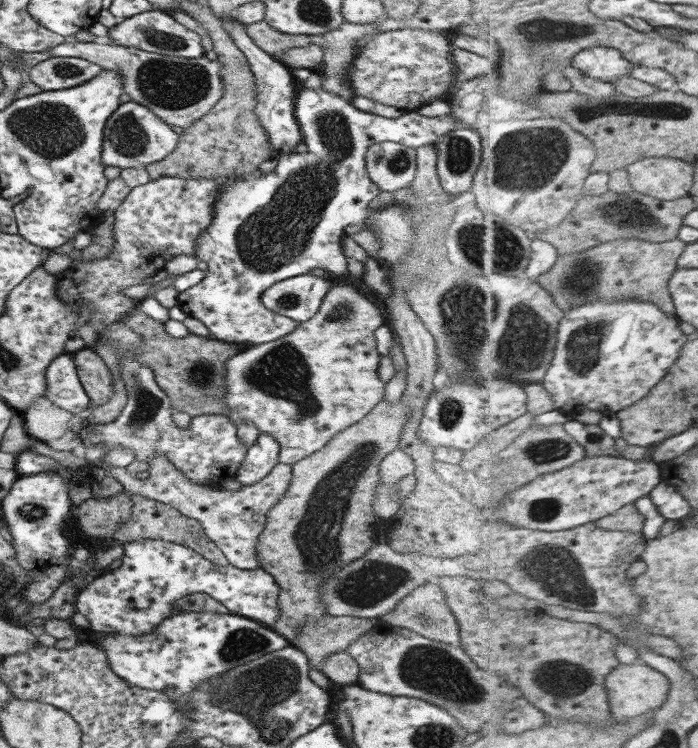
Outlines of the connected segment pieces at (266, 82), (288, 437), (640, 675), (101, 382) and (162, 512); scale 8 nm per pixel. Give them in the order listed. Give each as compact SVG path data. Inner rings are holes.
M236 19L224 20L224 27L250 64L250 71L252 71L254 83L256 83L254 114L258 117L258 123L262 125L262 129L268 133L269 143L273 146L277 155L287 155L293 152L296 144L301 142L303 138L295 116L294 101L297 94L293 86L294 77L291 70L274 57L263 52L261 48L258 48L247 35L246 26L240 24Z
M349 283L334 284L328 291L328 294L324 297L319 311L310 320L305 320L299 323L298 327L290 335L284 336L278 340L272 342L253 345L250 349L238 353L233 356L226 365L226 386L225 395L221 398L221 401L227 406L226 415L234 424L244 421L245 423L254 423L261 433L268 433L274 436L279 444L279 462L282 464L291 464L306 458L318 452L322 447L326 446L335 434L342 432L345 428L356 424L359 420L362 420L366 414L368 414L379 402L384 400L385 395L385 382L380 378L378 369L379 362L382 355L377 351L376 339L374 332L383 326L384 308L380 300L368 300L358 292L358 289Z
M641 659L634 664L624 664L615 668L615 672L607 678L612 713L620 722L626 722L647 712L660 710L668 702L673 683L662 672Z
M92 348L76 351L74 360L79 381L89 396L89 412L101 403L106 403L117 386L113 385L113 376L108 365Z
M131 494L131 499L133 500L131 515L129 516L129 520L123 524L123 527L114 533L113 539L115 544L124 546L127 543L138 540L159 539L170 543L185 545L193 549L194 552L201 554L210 563L220 567L229 564L224 554L220 552L220 548L214 542L210 542L209 538L206 537L202 525L197 520L184 516L179 510L176 510L169 504L146 498L141 494Z

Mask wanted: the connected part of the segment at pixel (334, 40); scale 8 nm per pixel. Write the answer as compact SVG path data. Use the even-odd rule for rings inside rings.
M386 17L368 24L344 21L338 28L319 34L315 41L321 44L324 50L324 72L321 77L322 88L325 88L326 92L342 96L348 102L356 96L348 85L348 68L352 66L356 54L352 46L355 46L357 40L373 34Z

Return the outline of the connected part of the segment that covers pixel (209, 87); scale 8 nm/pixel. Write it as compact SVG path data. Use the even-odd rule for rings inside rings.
M69 39L50 48L49 51L52 57L76 57L88 60L101 69L116 71L122 77L124 93L130 96L132 101L149 108L166 124L183 129L206 116L224 95L224 82L220 76L222 64L218 60L208 60L206 56L199 59L185 59L145 52L134 47Z

